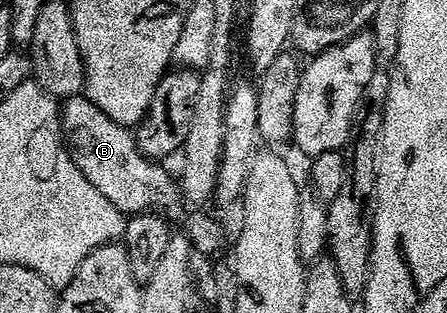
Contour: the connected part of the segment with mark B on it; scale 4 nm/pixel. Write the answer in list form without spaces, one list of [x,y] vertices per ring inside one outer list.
[[[84,95],[66,101],[61,119],[75,165],[120,213],[126,216],[158,214],[171,224],[184,218],[187,208],[178,181],[161,167],[164,165],[142,155],[126,125],[113,122]]]

